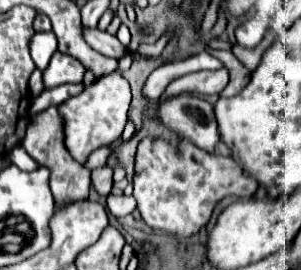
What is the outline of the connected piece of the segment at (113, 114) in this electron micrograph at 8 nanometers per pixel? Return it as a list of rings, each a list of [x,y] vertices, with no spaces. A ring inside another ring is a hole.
[[[115,70],[113,74],[105,74],[105,78],[97,78],[81,94],[59,104],[57,110],[63,118],[65,148],[69,150],[69,154],[80,164],[84,164],[93,150],[119,140],[129,118],[127,116],[129,102],[131,102],[129,82],[123,78],[119,70]]]

